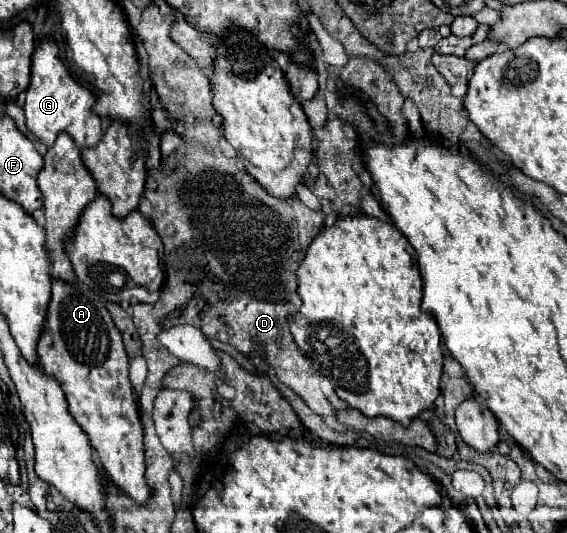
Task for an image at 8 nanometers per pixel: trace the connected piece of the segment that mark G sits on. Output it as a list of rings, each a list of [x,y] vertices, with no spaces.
[[[52,37],[40,41],[32,53],[32,75],[30,75],[30,85],[26,89],[26,103],[24,103],[28,129],[46,147],[50,147],[56,141],[60,131],[66,131],[74,139],[78,149],[94,147],[102,139],[102,121],[92,111],[94,105],[96,105],[96,95],[72,79],[66,65],[58,57],[56,41]]]

